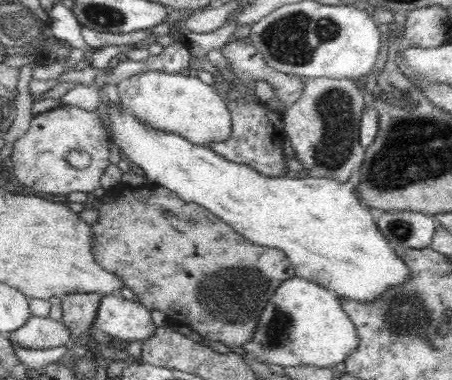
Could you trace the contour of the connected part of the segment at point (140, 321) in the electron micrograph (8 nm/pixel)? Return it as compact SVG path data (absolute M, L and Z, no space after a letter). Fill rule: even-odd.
M119 294L103 295L93 326L115 339L129 342L147 341L157 328L149 309Z

